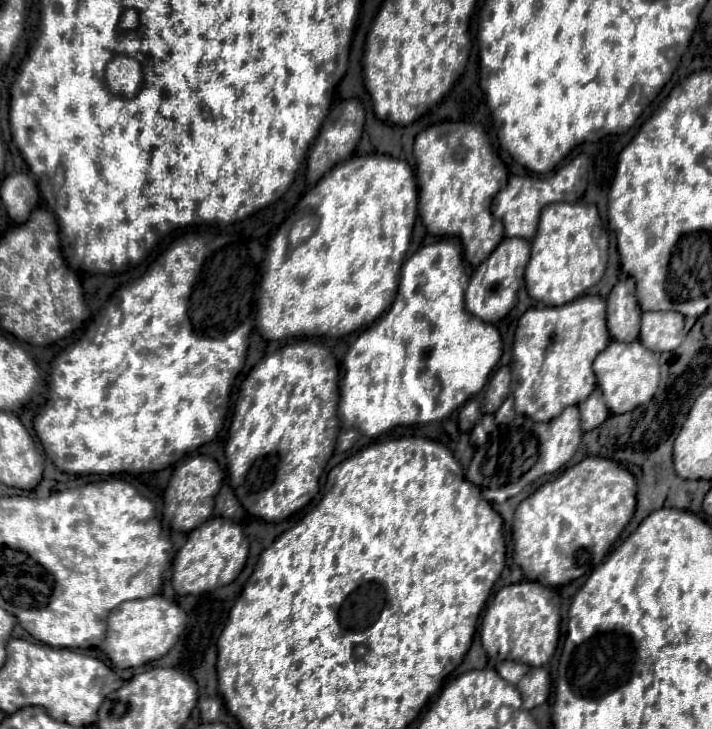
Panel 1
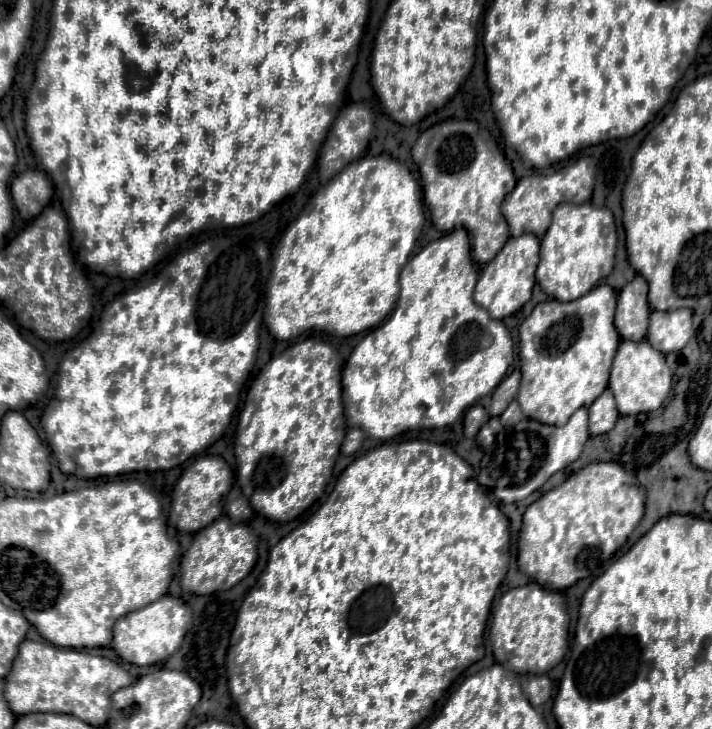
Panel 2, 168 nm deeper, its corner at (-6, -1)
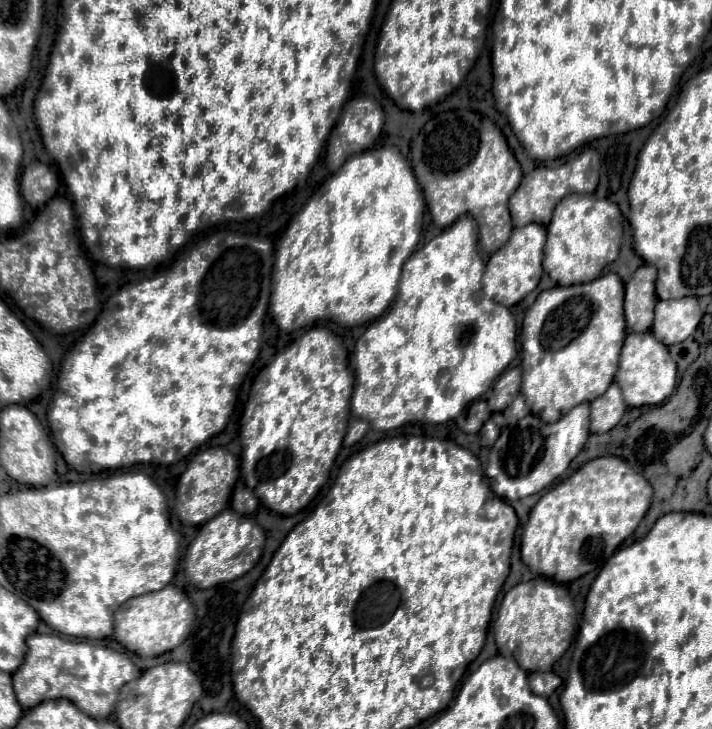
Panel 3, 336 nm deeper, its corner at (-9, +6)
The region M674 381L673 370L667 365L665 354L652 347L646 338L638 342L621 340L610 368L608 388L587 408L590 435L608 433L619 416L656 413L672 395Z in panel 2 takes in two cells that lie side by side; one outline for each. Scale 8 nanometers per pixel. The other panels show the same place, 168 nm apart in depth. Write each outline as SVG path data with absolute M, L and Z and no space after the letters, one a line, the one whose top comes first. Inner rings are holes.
M621 340L610 368L609 385L619 416L637 416L640 413L656 413L672 395L674 374L667 365L665 354L643 341Z
M610 388L587 408L589 414L589 432L591 436L602 435L611 431L619 418L617 405Z

